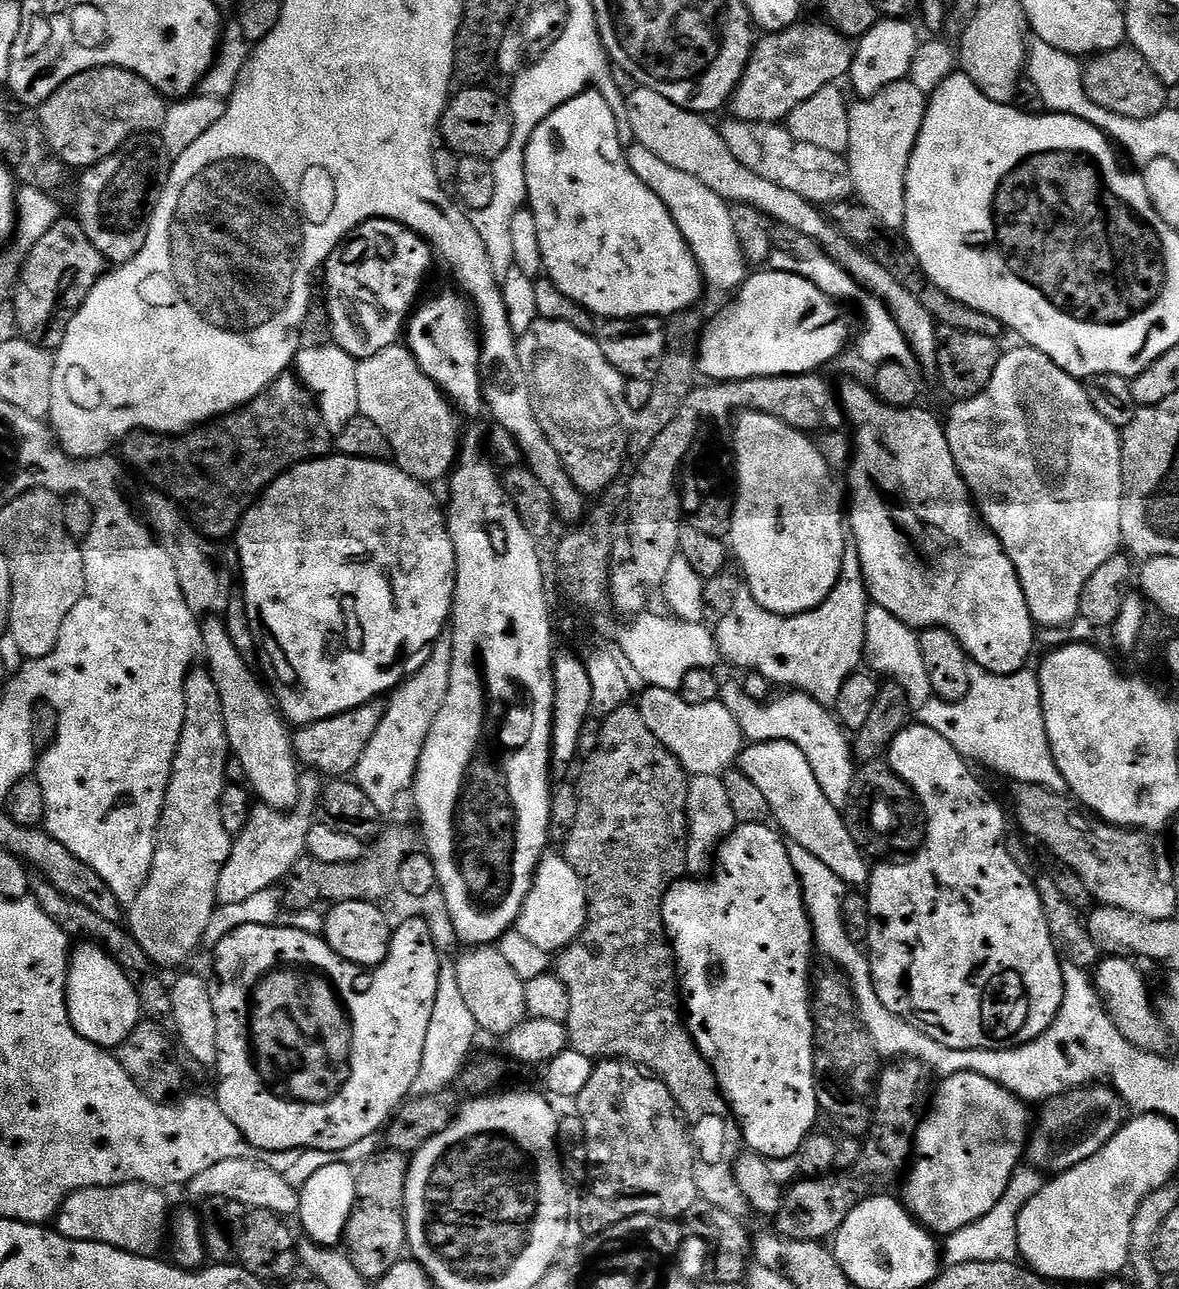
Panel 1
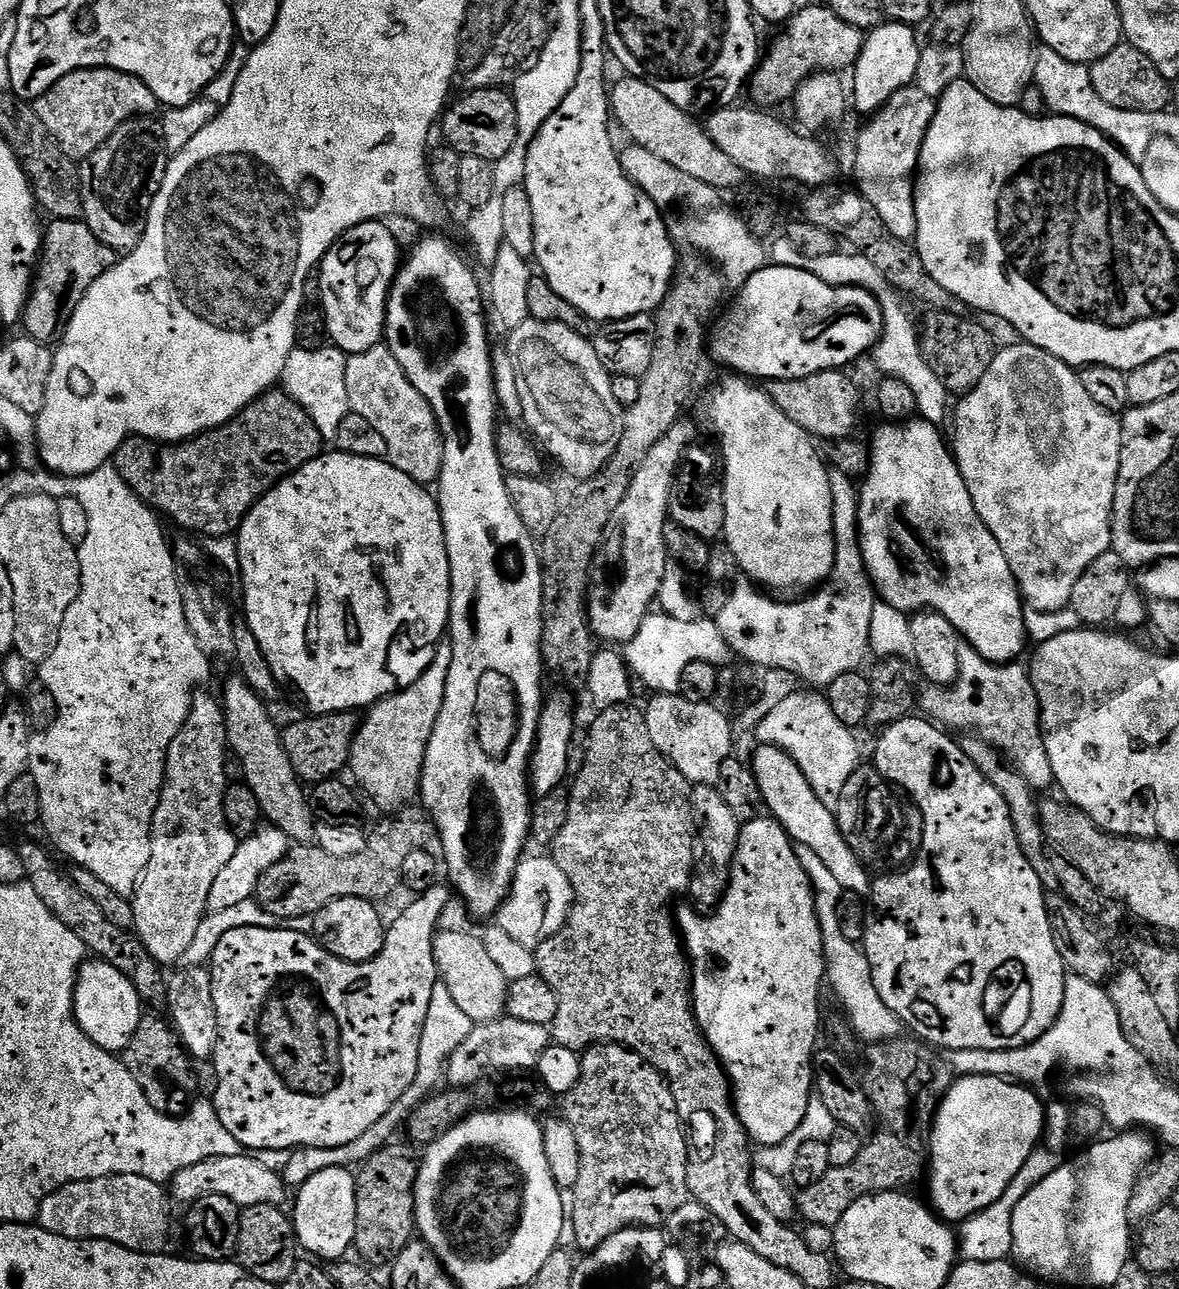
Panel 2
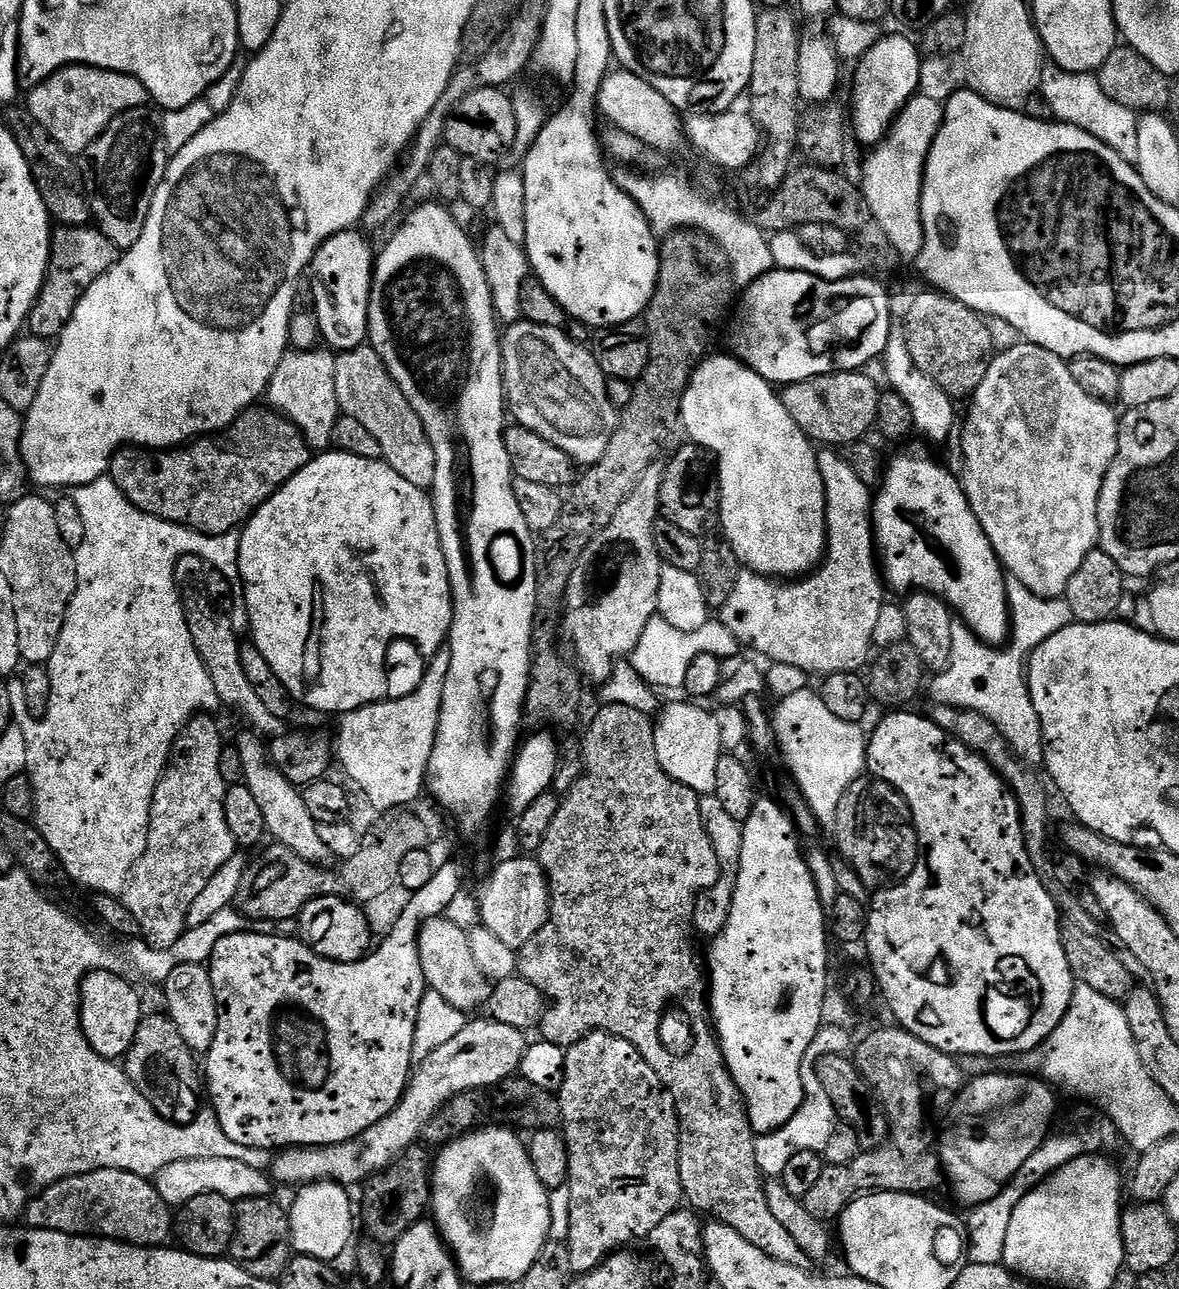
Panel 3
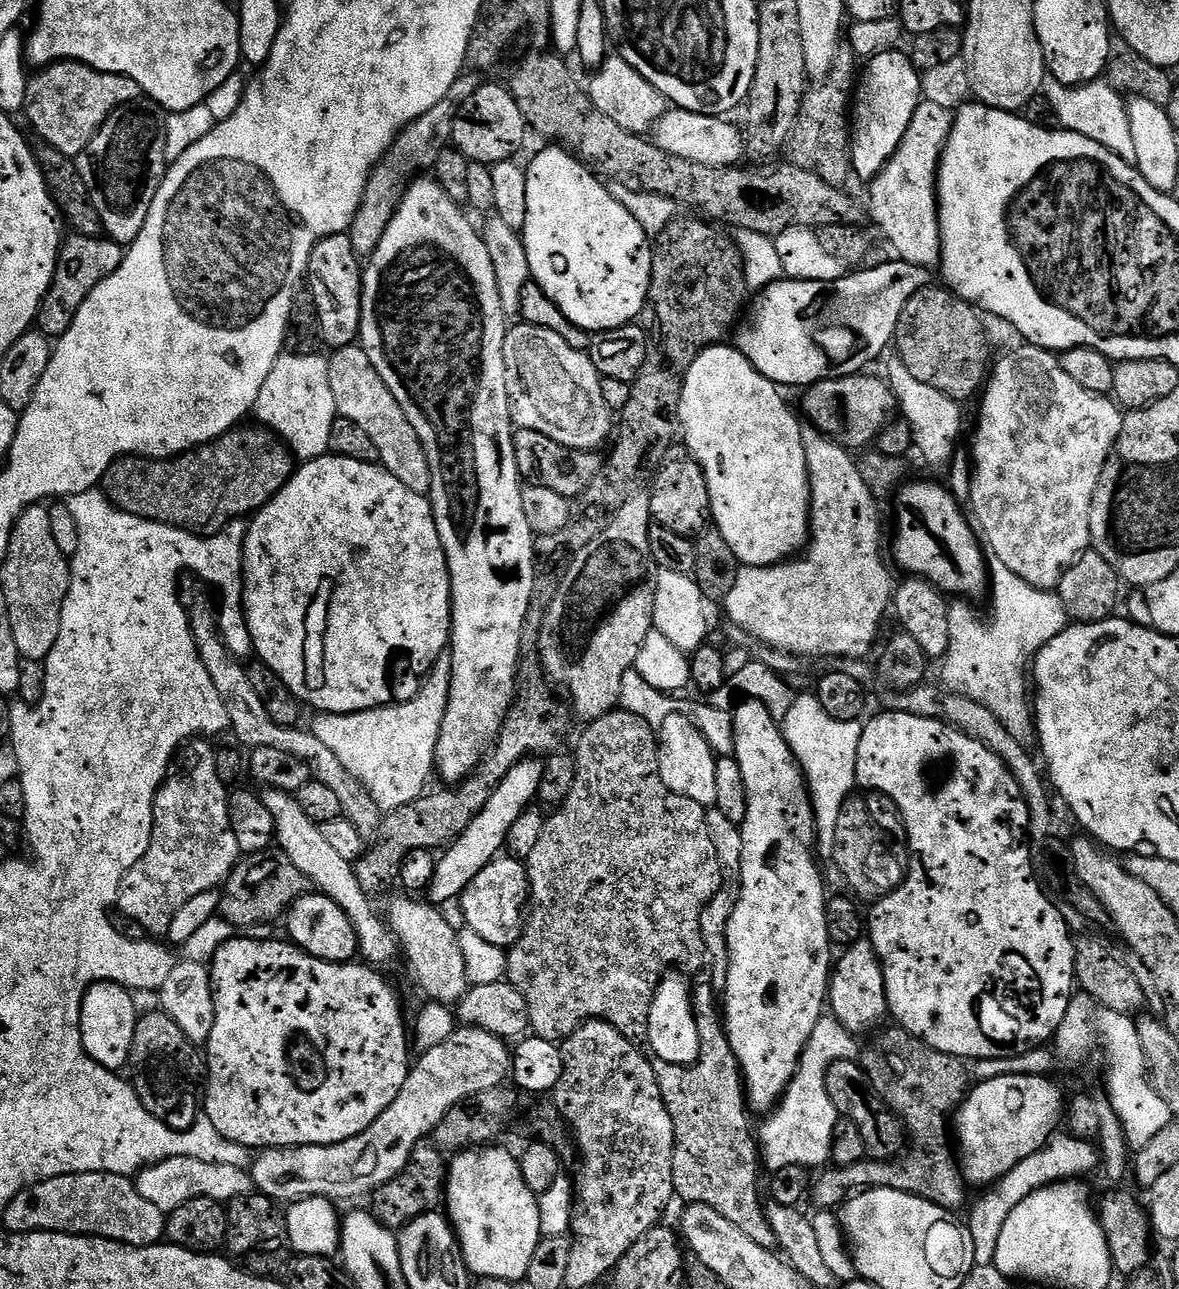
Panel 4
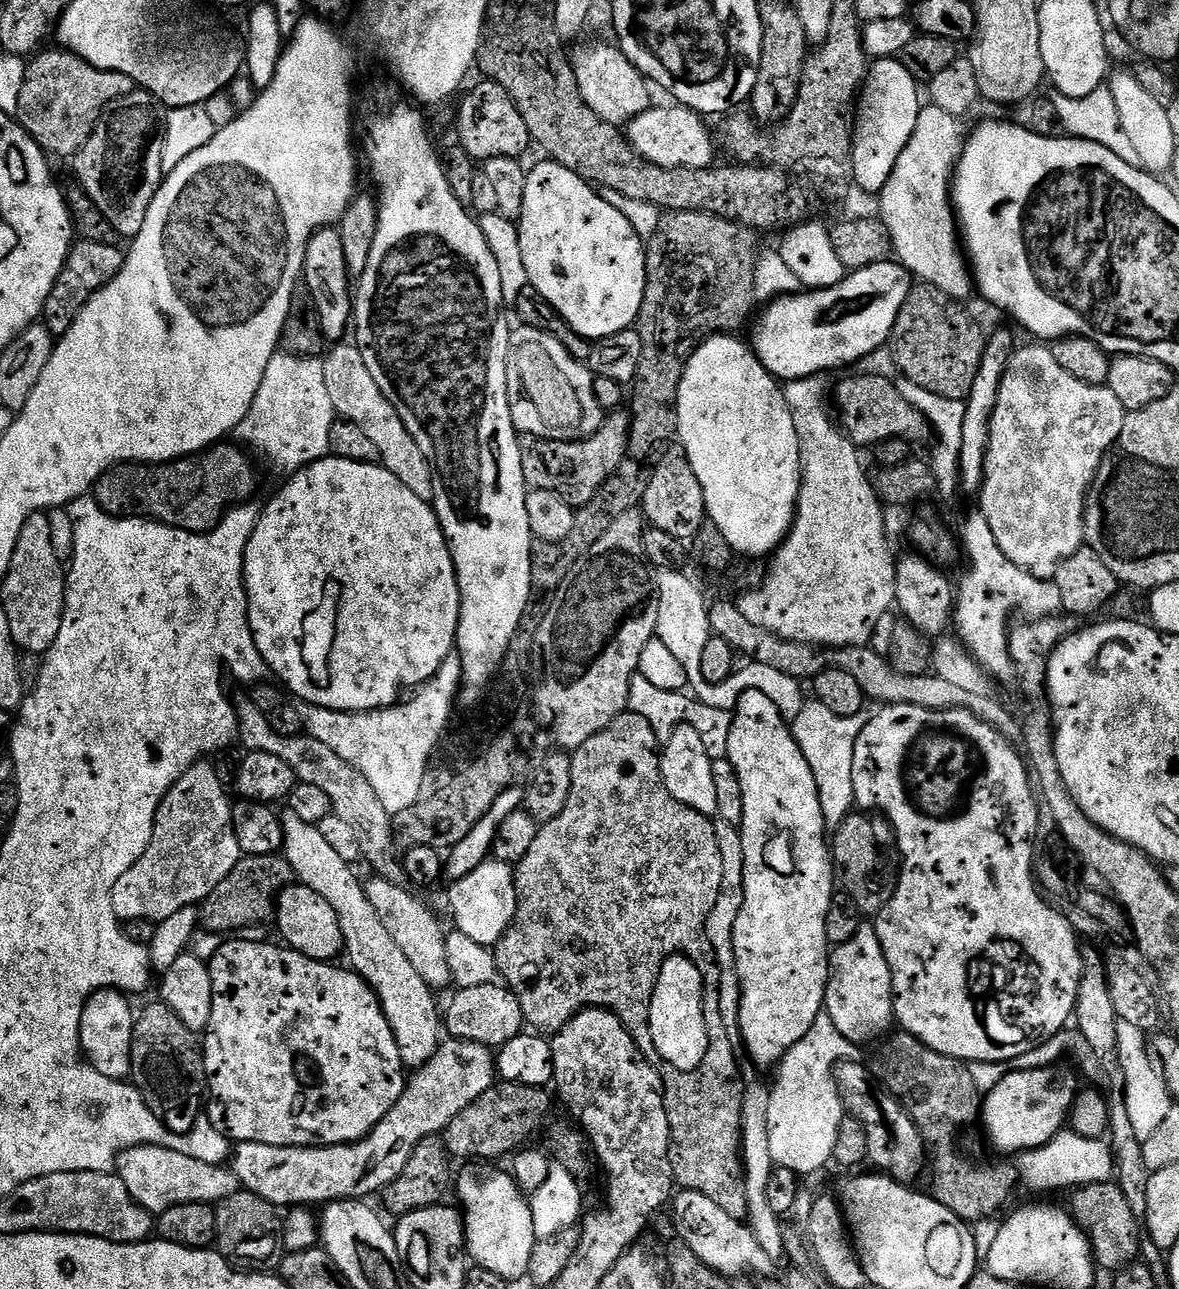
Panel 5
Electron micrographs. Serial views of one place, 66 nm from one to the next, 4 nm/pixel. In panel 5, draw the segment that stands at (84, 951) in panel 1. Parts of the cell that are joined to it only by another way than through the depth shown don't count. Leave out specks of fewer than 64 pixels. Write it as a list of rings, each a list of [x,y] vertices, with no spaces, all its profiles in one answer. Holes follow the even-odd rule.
[[[103,988],[88,999],[82,1010],[80,1046],[88,1063],[106,1074],[111,1080],[127,1081],[132,1075],[132,1031],[136,1025],[134,1008],[128,1005],[129,997],[114,988]]]

